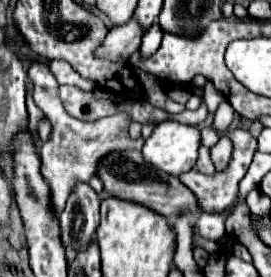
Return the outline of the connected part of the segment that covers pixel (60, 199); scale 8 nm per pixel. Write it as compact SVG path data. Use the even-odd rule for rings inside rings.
M34 62L28 70L30 80L34 82L34 102L44 112L44 116L52 124L52 136L48 142L44 142L40 158L42 158L42 176L50 188L50 206L54 218L60 216L60 212L66 206L66 198L70 196L70 188L74 188L78 182L88 182L96 170L102 156L112 152L124 152L124 150L140 150L144 146L144 140L130 140L128 136L128 114L114 114L108 118L100 118L96 122L82 122L72 118L60 98L58 98L58 82L52 76L48 62Z

